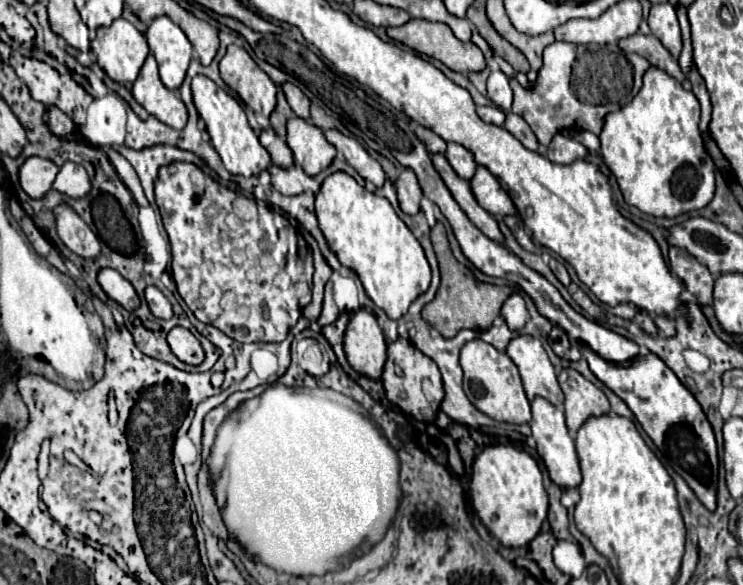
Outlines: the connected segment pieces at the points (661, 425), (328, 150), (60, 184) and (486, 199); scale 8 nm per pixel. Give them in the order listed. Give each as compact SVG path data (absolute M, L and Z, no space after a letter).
M576 343L586 355L590 371L612 391L616 393L634 413L646 435L654 441L656 449L668 459L672 469L684 477L696 497L710 511L716 507L716 475L718 475L718 453L716 441L712 433L712 425L708 423L700 403L696 397L680 383L680 379L672 373L670 367L654 353L640 355L630 361L630 365L616 365L582 343Z
M300 117L288 119L288 147L292 149L296 163L312 177L324 171L336 157L336 147L326 141L322 129Z
M66 161L60 167L60 171L58 171L52 187L58 189L60 193L66 193L68 197L80 199L80 197L86 197L88 195L90 179L88 179L88 173L86 173L86 169L82 165Z
M476 167L476 173L470 179L470 187L478 205L494 217L516 215L512 199L508 199L508 193L500 187L500 183L496 183L496 177L486 167Z

